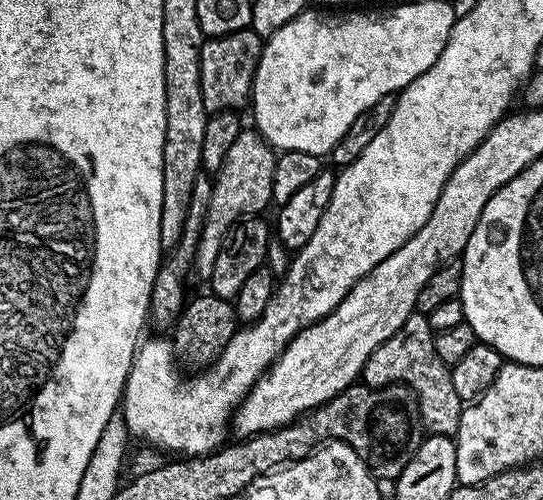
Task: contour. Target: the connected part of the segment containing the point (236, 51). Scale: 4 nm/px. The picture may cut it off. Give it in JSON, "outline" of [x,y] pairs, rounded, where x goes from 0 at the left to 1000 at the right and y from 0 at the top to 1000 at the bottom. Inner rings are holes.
{"outline":[[[459,58],[425,70],[387,74],[372,88],[366,106],[368,186],[381,226],[396,222],[444,224],[446,212],[459,208],[468,180],[468,148],[475,136],[475,116],[483,104],[484,72]]]}

